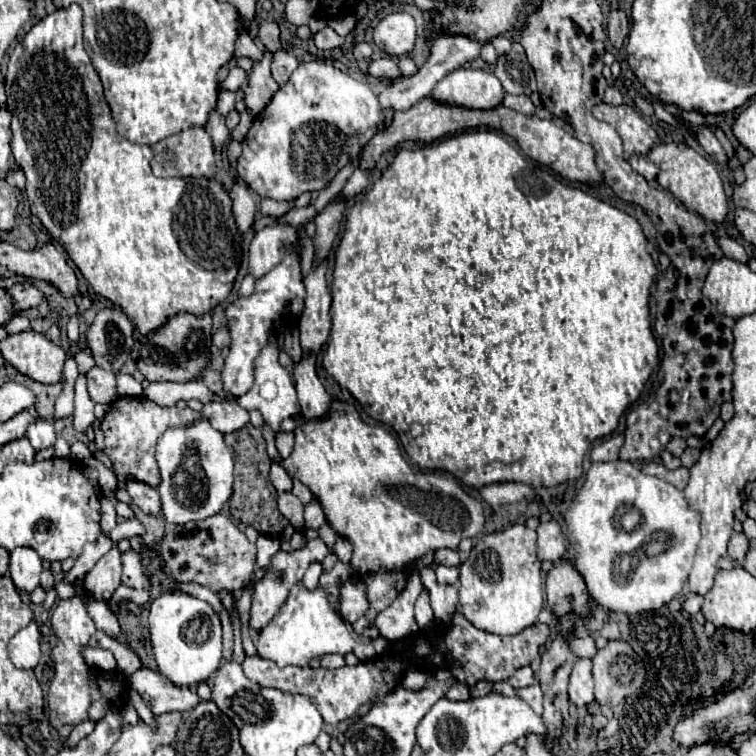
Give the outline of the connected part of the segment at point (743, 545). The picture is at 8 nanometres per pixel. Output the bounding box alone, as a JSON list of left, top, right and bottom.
[728,533,748,563]

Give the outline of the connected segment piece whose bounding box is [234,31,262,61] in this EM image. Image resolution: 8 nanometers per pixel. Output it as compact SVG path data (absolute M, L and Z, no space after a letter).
M244 31L244 33L240 33L240 37L238 37L238 41L236 41L236 53L234 53L236 57L250 57L250 59L254 59L254 61L260 61L262 59L262 51L254 45L254 41L252 41L252 37Z

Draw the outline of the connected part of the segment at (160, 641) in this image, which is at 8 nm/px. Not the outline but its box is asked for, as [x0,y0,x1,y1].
[148,593,222,687]

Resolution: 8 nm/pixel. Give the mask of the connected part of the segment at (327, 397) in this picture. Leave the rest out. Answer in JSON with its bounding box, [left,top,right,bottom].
[294,355,332,421]

